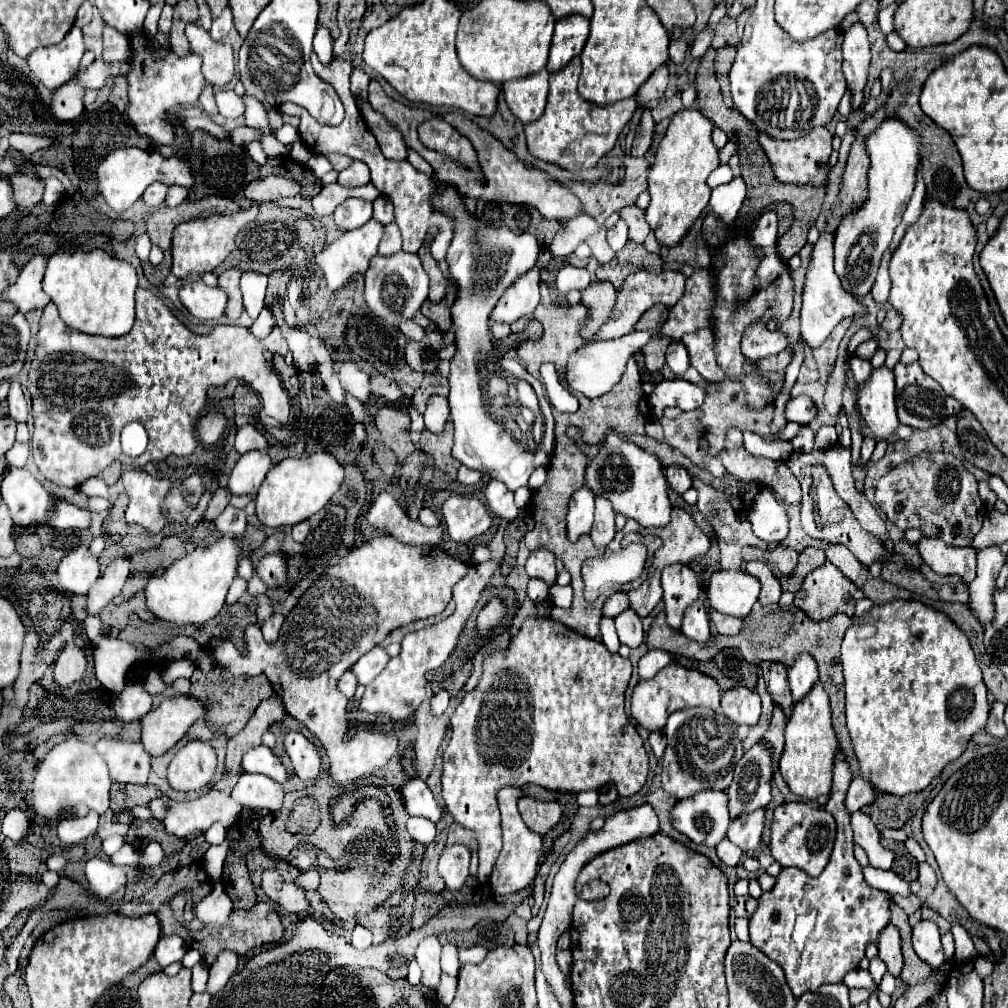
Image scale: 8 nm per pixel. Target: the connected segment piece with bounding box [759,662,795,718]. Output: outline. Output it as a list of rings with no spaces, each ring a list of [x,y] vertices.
[[[761,662],[761,672],[767,682],[767,690],[771,698],[783,708],[785,716],[791,716],[793,710],[793,696],[789,696],[789,682],[787,682],[787,666],[779,662]]]

